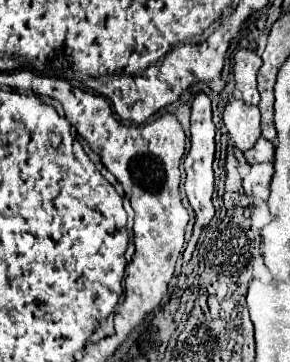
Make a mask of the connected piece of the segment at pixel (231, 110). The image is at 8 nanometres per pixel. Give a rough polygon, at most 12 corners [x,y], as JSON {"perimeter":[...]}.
{"perimeter":[[240,99],[222,115],[232,143],[242,153],[260,137],[260,111]]}

